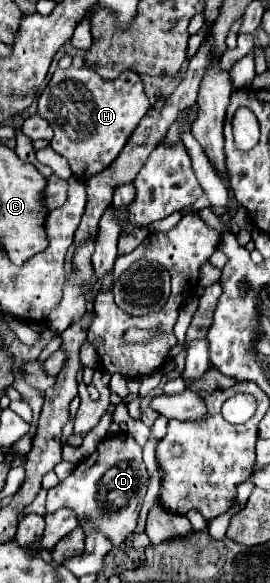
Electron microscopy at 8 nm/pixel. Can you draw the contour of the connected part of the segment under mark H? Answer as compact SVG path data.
M71 66L69 70L57 68L53 78L49 80L49 84L45 86L45 90L39 96L39 114L45 120L49 120L51 128L55 130L51 148L57 154L61 154L63 158L67 158L67 162L77 178L89 178L89 176L95 176L97 172L101 172L103 168L107 168L117 158L117 154L123 150L129 136L137 128L139 120L147 114L149 106L151 104L143 92L143 82L141 82L139 74L133 70L121 72L121 76L117 80L103 80L97 72L91 72L91 68L87 68L87 66L81 66L81 68Z

